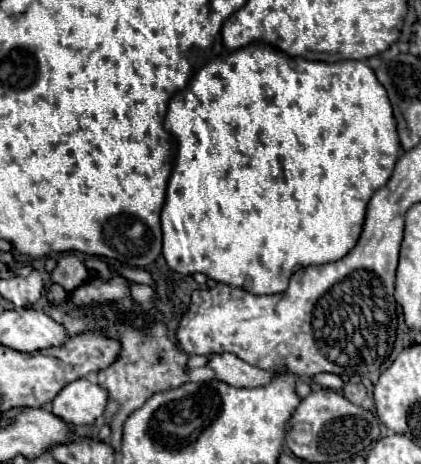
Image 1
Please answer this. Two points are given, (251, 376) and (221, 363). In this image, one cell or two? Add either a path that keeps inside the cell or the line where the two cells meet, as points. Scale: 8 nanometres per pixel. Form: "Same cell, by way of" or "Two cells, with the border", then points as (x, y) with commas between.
Same cell, by way of (249, 380)

